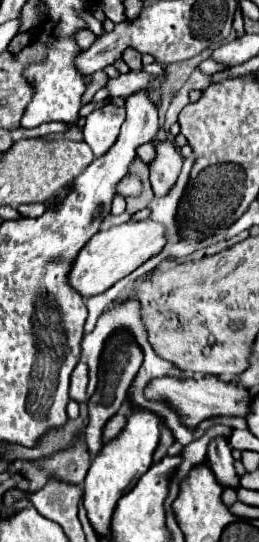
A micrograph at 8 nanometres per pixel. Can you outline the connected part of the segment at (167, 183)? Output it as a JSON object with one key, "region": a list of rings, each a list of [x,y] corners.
{"region":[[[154,142],[154,144],[158,148],[158,158],[150,166],[150,184],[154,196],[166,196],[178,180],[178,174],[182,170],[182,158],[170,142],[166,144]]]}

